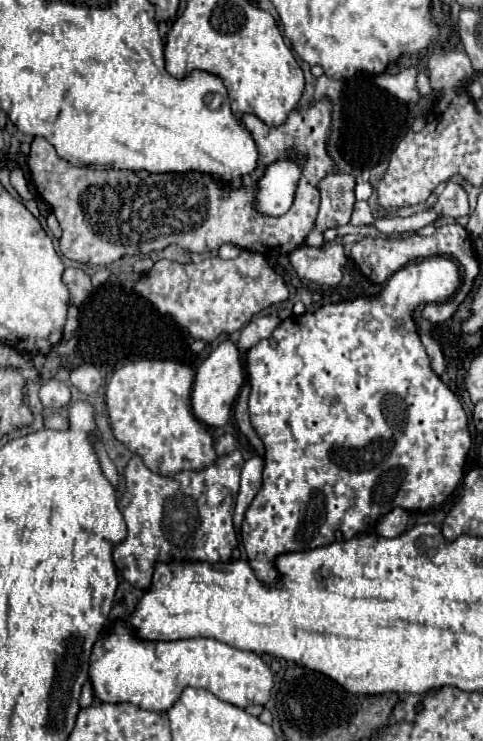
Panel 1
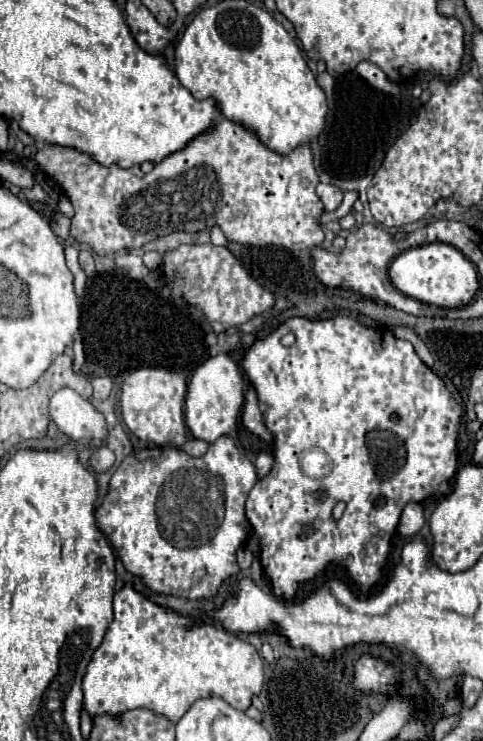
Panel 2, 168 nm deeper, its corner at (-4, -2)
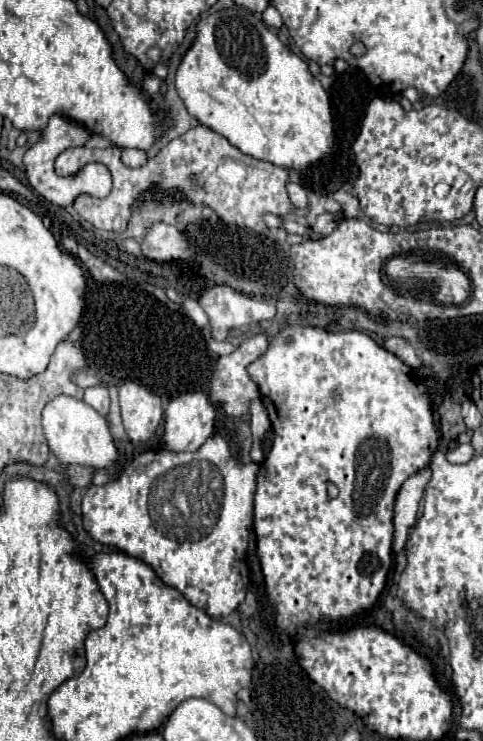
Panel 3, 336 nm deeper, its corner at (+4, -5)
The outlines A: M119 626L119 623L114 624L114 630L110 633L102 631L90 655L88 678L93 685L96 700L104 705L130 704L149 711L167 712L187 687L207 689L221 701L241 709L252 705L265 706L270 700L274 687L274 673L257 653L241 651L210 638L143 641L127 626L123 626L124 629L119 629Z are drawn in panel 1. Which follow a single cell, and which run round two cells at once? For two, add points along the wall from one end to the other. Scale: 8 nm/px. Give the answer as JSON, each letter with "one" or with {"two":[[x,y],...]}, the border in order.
{"A":"one"}

